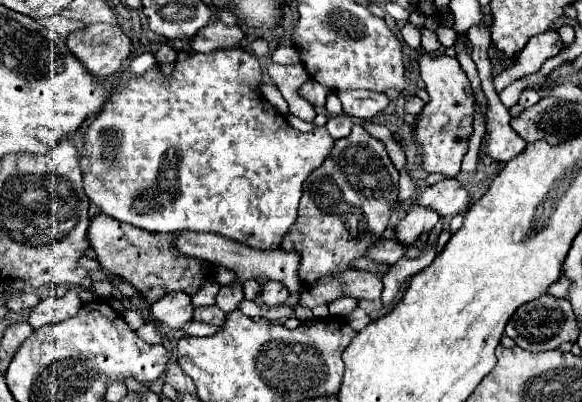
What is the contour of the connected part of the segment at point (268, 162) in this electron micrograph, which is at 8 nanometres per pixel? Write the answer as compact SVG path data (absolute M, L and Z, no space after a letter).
M242 48L214 50L210 54L188 54L184 62L178 60L174 64L156 64L152 70L148 70L142 76L130 76L112 92L112 96L108 98L104 108L94 116L94 120L90 122L84 134L80 168L84 176L84 192L90 198L90 202L96 204L100 212L104 212L106 216L112 216L120 222L132 224L148 232L168 232L168 218L172 218L172 228L178 232L182 230L210 232L248 244L252 248L278 248L282 236L288 232L288 228L294 224L298 216L298 202L302 196L304 180L314 168L318 168L326 160L326 156L334 146L334 138L326 132L324 126L316 126L314 132L298 132L286 122L282 114L278 122L278 110L256 92L260 84L262 84L260 60Z

